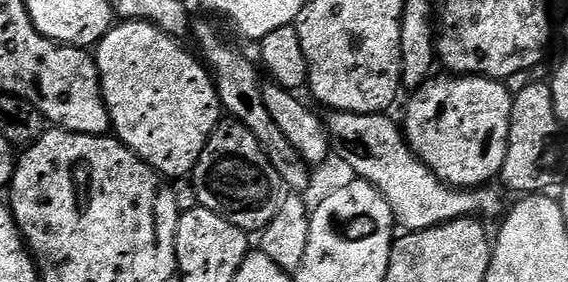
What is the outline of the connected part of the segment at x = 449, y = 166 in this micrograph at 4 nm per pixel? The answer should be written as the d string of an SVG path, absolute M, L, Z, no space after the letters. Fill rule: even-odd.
M486 76L432 77L410 95L405 137L415 155L452 188L494 183L503 173L511 135L512 91Z

